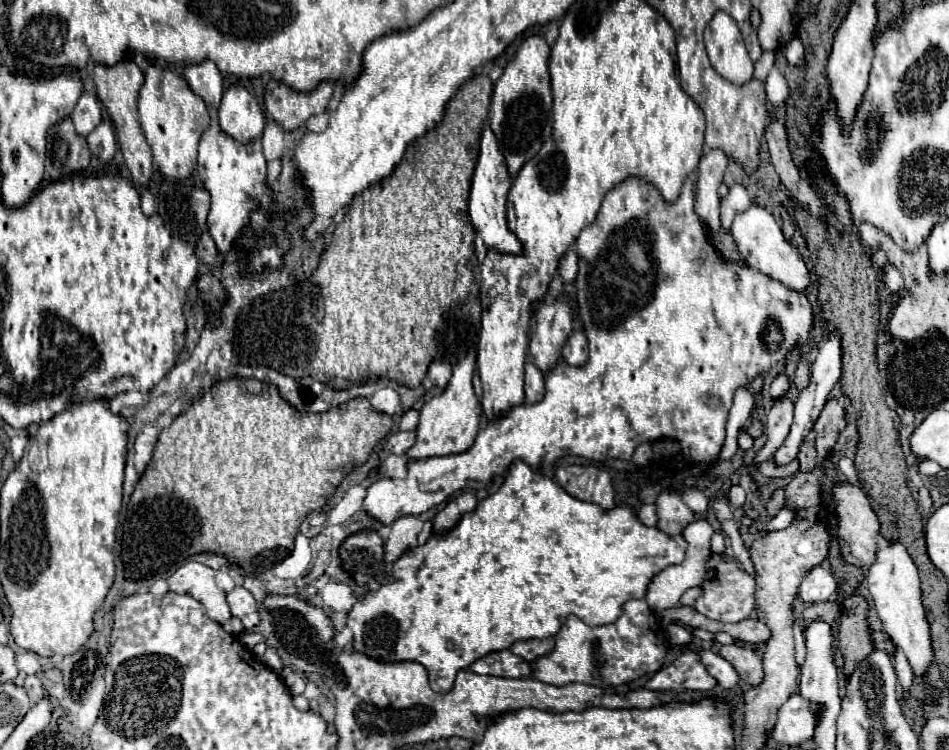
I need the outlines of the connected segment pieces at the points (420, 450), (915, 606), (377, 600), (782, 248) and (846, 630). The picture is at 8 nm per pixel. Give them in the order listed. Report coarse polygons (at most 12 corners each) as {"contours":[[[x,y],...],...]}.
{"contours":[[[471,352],[419,412],[409,460],[461,454],[475,442],[481,404]],[[883,544],[867,586],[919,678],[933,666],[917,566]],[[515,460],[349,612],[435,692],[569,614],[615,622],[687,542]],[[771,212],[735,216],[739,254],[751,268],[805,292],[811,274]],[[853,594],[839,618],[845,678],[871,654],[867,602]]]}

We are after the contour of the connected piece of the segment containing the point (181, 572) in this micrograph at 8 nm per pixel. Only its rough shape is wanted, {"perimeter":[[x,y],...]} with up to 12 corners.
{"perimeter":[[185,562],[167,578],[169,590],[189,594],[219,624],[231,618],[213,570]]}

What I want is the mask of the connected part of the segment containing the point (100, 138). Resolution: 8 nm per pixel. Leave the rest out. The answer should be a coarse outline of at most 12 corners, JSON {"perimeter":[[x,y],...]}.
{"perimeter":[[99,124],[87,144],[99,160],[113,160],[117,140],[111,124]]}

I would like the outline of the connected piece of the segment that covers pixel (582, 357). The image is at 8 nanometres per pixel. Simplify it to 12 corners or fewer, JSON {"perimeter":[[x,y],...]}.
{"perimeter":[[575,330],[563,348],[571,366],[587,362],[587,336]]}

